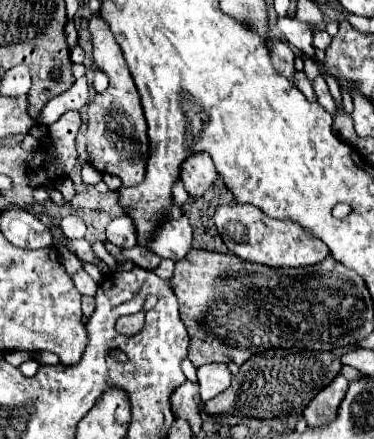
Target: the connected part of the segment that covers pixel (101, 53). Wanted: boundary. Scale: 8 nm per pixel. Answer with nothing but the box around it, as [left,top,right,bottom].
[87,16,149,186]

